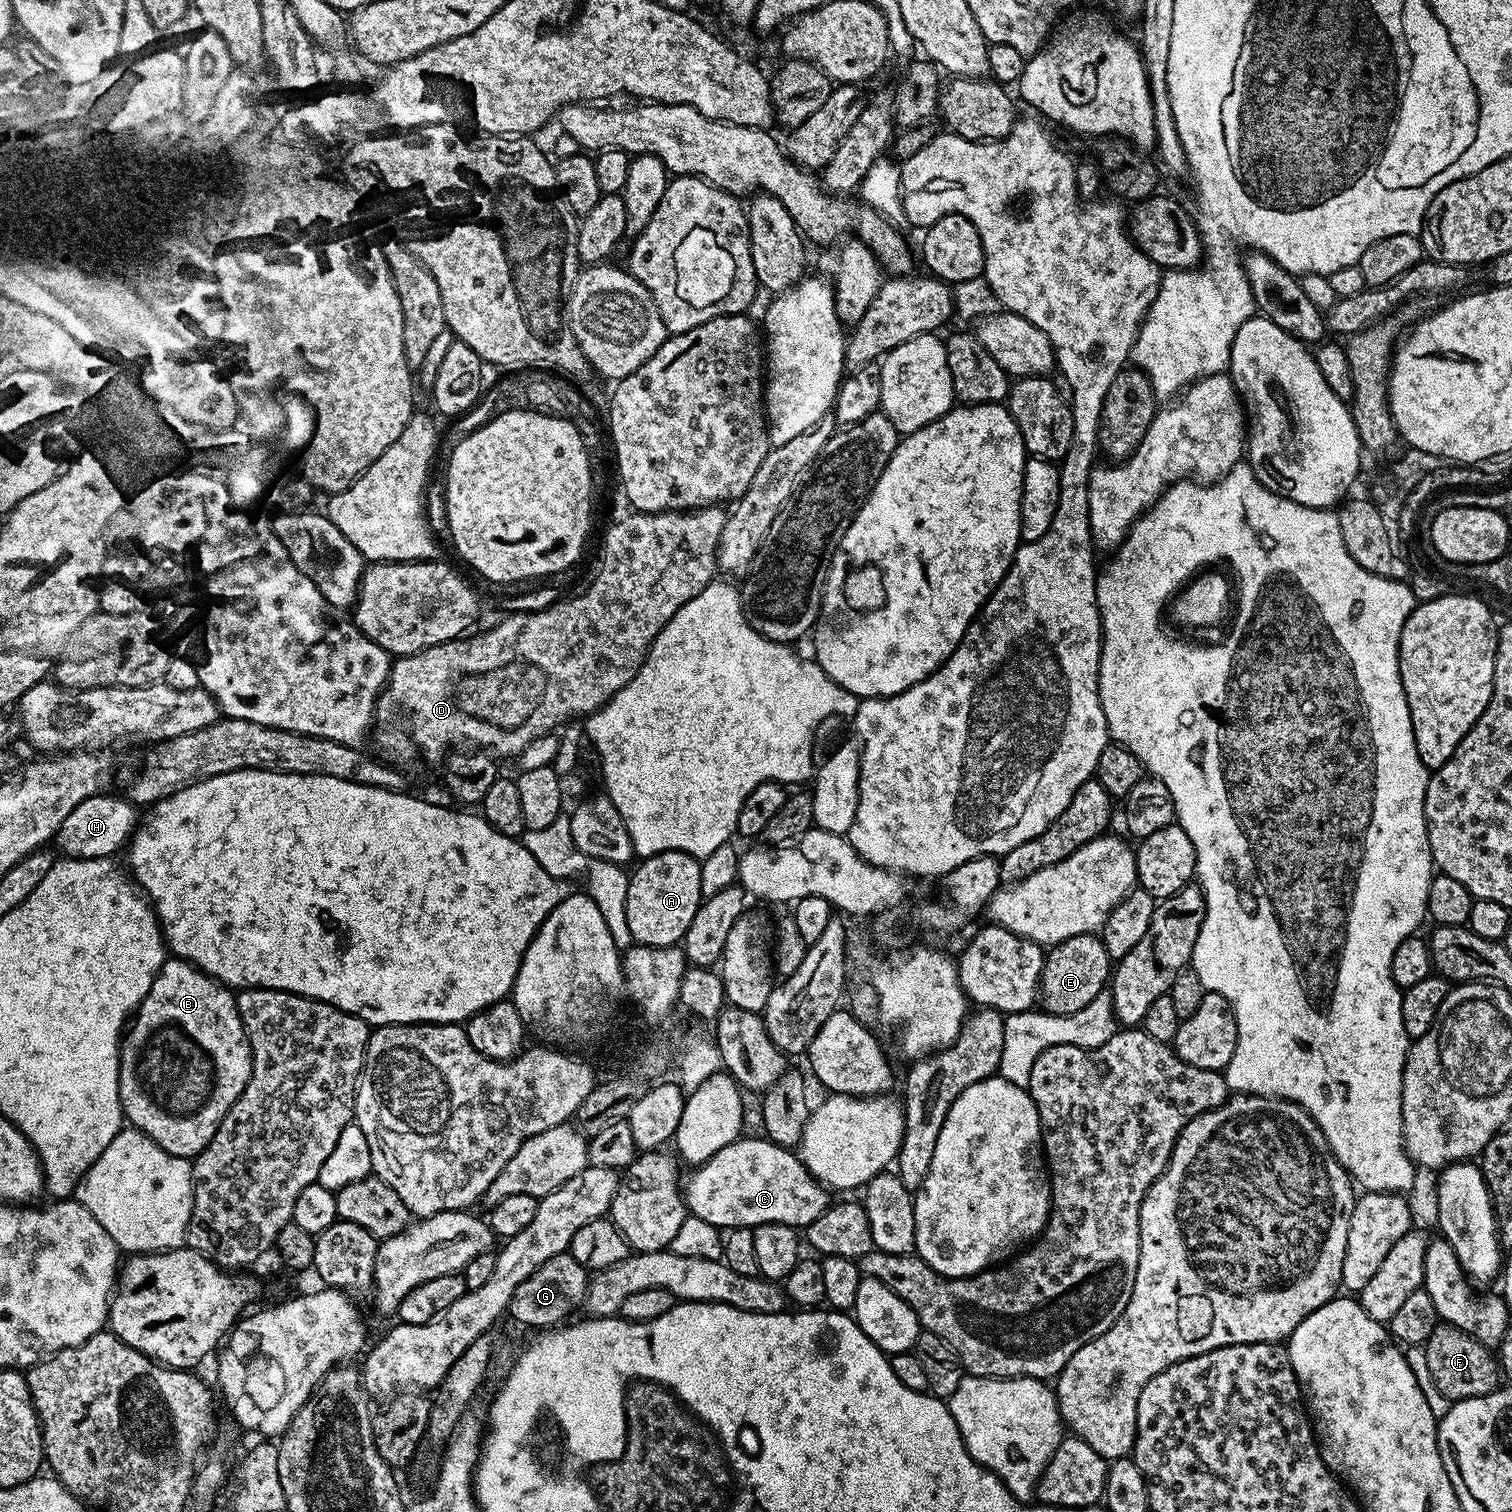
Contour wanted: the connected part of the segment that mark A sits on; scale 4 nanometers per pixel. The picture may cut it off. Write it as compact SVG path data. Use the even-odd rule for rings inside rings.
M660 851L656 855L645 857L640 866L629 875L626 890L626 924L636 944L651 948L675 947L684 939L704 897L701 894L700 860L685 851Z

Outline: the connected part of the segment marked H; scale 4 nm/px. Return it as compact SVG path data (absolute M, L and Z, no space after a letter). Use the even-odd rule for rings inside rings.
M97 794L78 802L74 810L70 810L66 822L62 822L58 833L60 848L65 857L73 860L93 860L94 858L115 857L116 851L123 849L132 838L138 827L137 805L120 796L104 796Z

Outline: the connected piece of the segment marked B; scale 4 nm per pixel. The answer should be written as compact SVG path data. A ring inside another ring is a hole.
M165 959L164 965L158 970L158 974L146 994L146 998L142 998L142 1002L137 1006L120 1041L120 1105L124 1111L125 1121L136 1130L144 1132L158 1147L169 1154L195 1158L208 1145L210 1138L214 1138L222 1118L242 1094L251 1073L252 1047L248 1044L248 1035L242 1026L242 1018L238 1014L235 995L220 981L207 976L205 972L200 971L196 965L189 964L187 960Z

